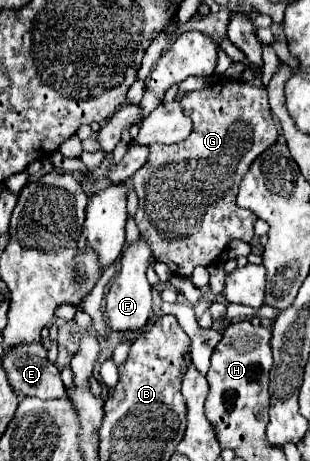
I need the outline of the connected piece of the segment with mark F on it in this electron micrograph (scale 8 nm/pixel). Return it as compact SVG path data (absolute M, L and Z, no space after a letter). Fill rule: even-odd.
M141 239L135 245L129 245L123 253L121 267L117 275L109 283L109 293L105 297L107 305L107 325L111 331L139 331L153 321L153 307L151 307L151 285L145 277L147 265L151 261L151 249Z

